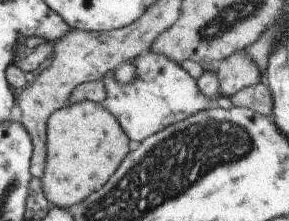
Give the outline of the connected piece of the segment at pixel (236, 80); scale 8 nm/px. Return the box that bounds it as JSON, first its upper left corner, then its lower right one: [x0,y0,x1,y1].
[215,50,264,97]

